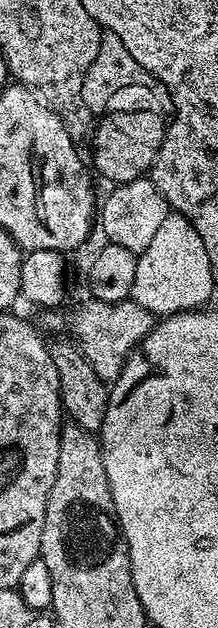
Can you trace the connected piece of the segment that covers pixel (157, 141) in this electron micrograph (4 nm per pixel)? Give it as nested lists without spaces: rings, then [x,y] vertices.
[[[141,108],[138,112],[128,112],[128,110],[122,110],[120,112],[110,112],[108,114],[102,115],[100,117],[101,120],[97,124],[97,129],[93,132],[93,164],[92,167],[95,169],[97,167],[97,172],[102,176],[105,180],[110,180],[110,185],[116,186],[119,184],[126,184],[127,182],[131,182],[132,180],[140,180],[142,178],[148,177],[150,175],[153,163],[155,162],[155,158],[159,154],[159,150],[163,146],[163,138],[165,137],[165,130],[167,127],[166,117],[161,117],[159,113],[152,112],[149,108]]]

